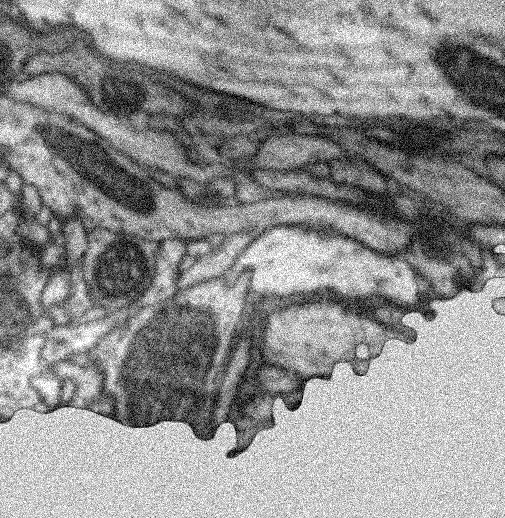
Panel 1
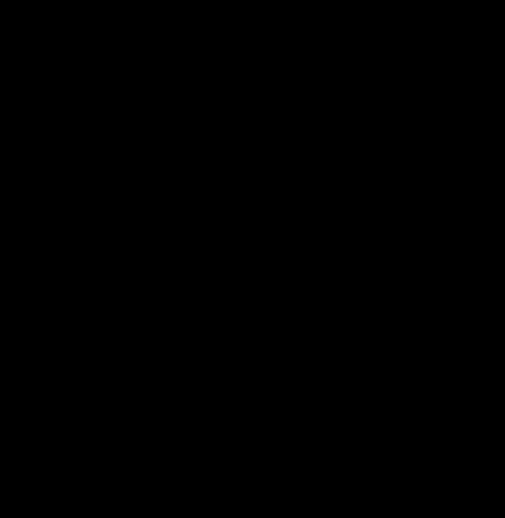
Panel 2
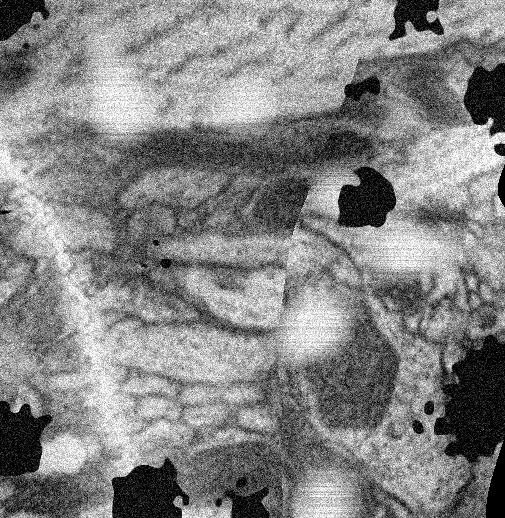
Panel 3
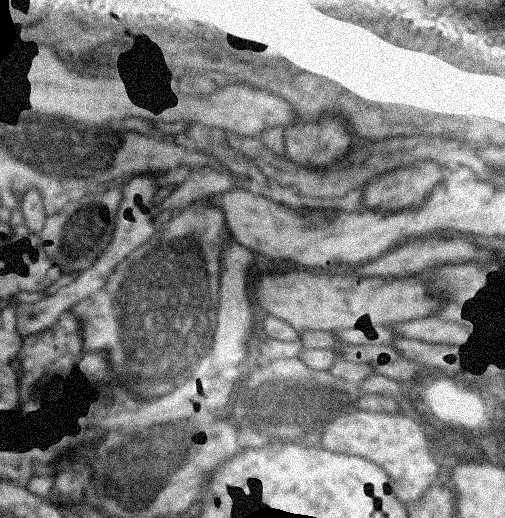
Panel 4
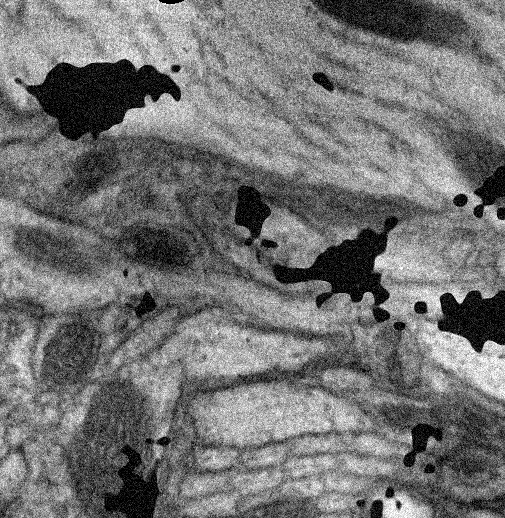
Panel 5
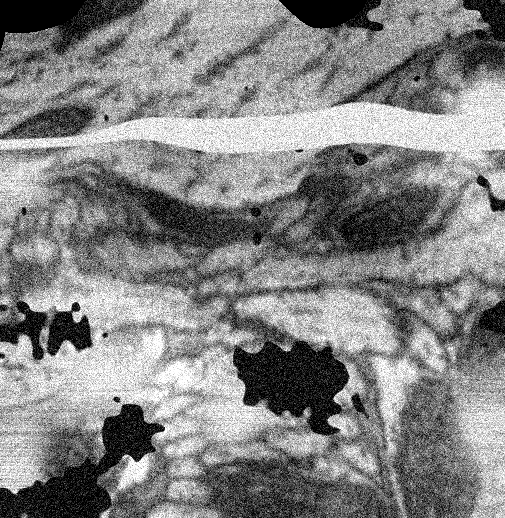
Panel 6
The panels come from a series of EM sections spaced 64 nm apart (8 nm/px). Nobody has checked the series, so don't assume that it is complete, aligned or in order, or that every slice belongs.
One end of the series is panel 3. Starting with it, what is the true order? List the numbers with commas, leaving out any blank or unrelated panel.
3, 6, 5, 1, 4

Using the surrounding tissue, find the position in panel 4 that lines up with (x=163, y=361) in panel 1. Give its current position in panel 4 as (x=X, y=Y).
(x=156, y=302)

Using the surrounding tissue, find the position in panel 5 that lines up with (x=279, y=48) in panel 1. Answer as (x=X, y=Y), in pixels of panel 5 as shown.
(x=246, y=95)

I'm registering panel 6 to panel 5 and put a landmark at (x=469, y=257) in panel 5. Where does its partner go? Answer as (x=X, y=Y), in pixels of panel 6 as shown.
(x=47, y=206)

